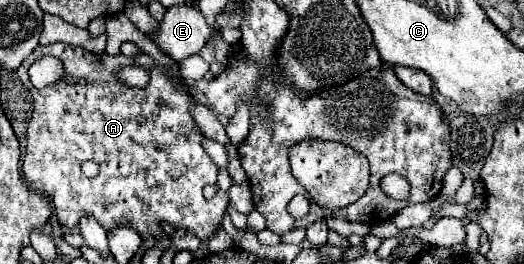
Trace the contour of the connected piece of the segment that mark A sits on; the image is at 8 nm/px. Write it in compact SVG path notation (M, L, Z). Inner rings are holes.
M62 42L50 44L50 46L38 46L20 66L18 78L26 88L30 88L34 110L28 120L28 144L26 144L26 156L22 162L22 172L30 188L38 190L38 194L48 196L50 204L54 206L58 224L70 232L78 230L78 218L84 214L94 216L102 228L108 232L114 228L132 228L140 234L142 240L154 238L156 246L162 242L162 228L160 222L170 222L176 230L188 230L196 234L202 242L210 240L214 232L218 230L222 222L222 214L228 208L230 196L226 190L216 188L216 194L206 198L204 188L216 186L216 174L218 166L210 160L206 154L202 140L204 134L196 126L194 118L190 116L190 106L194 104L192 96L182 88L180 80L170 78L168 72L146 54L140 52L138 56L110 56L110 54L96 54L84 48L66 46ZM42 56L56 56L64 64L64 78L54 82L46 88L34 88L28 80L28 68L34 60ZM136 64L146 70L150 70L150 84L146 88L126 88L124 84L116 82L114 74L122 66ZM84 160L94 160L100 166L100 172L96 178L86 178L80 170Z

